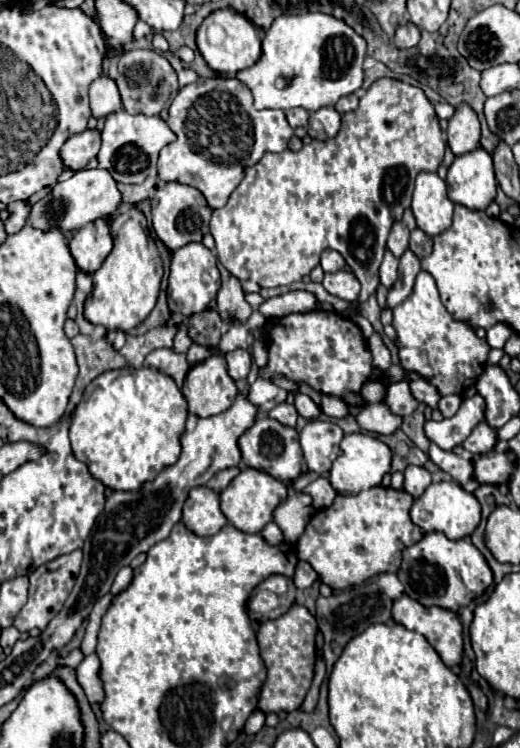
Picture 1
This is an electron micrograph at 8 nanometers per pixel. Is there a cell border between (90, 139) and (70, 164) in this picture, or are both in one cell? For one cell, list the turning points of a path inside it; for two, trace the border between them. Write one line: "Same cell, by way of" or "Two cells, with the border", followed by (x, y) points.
Same cell, by way of (71, 145)

